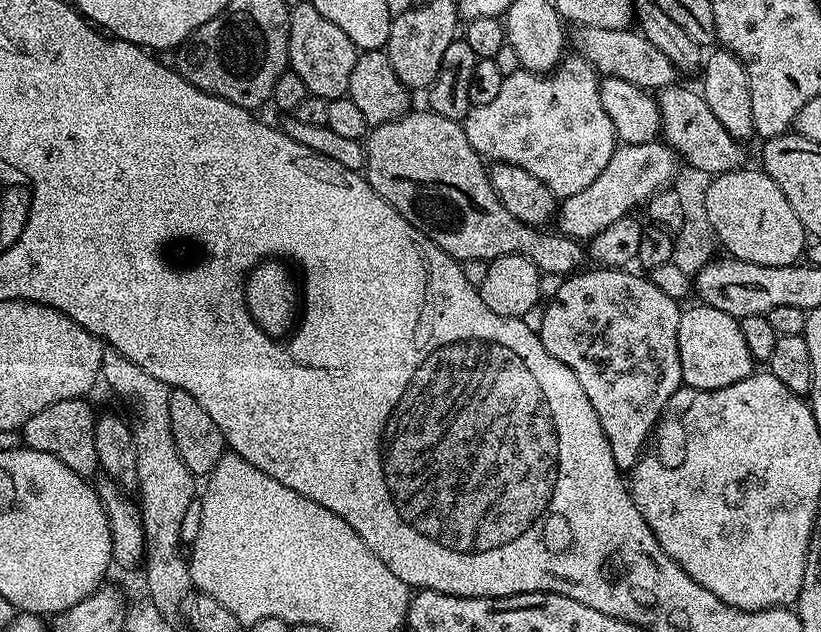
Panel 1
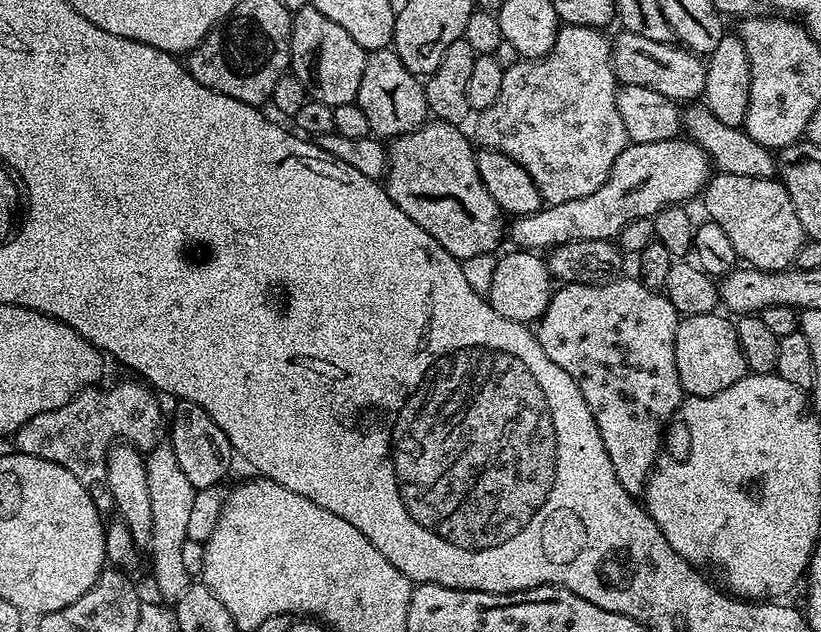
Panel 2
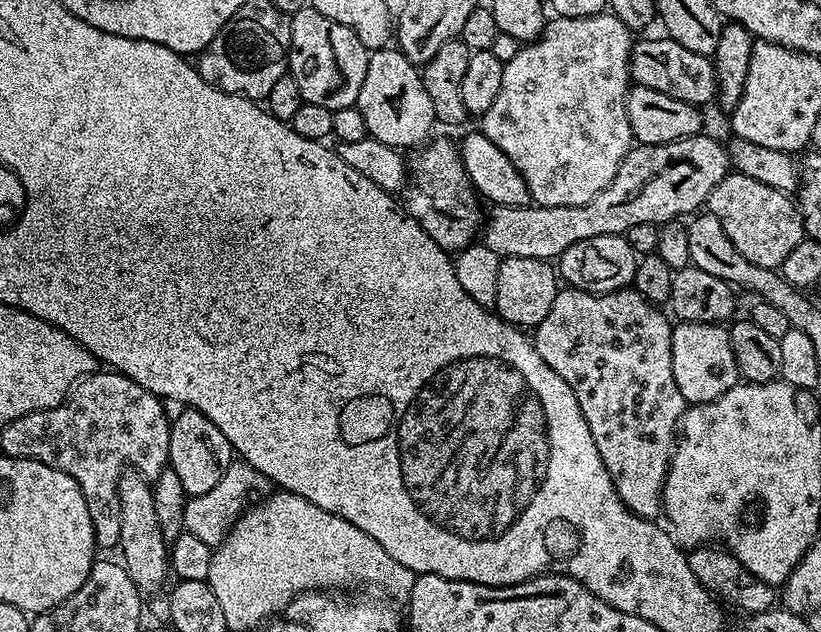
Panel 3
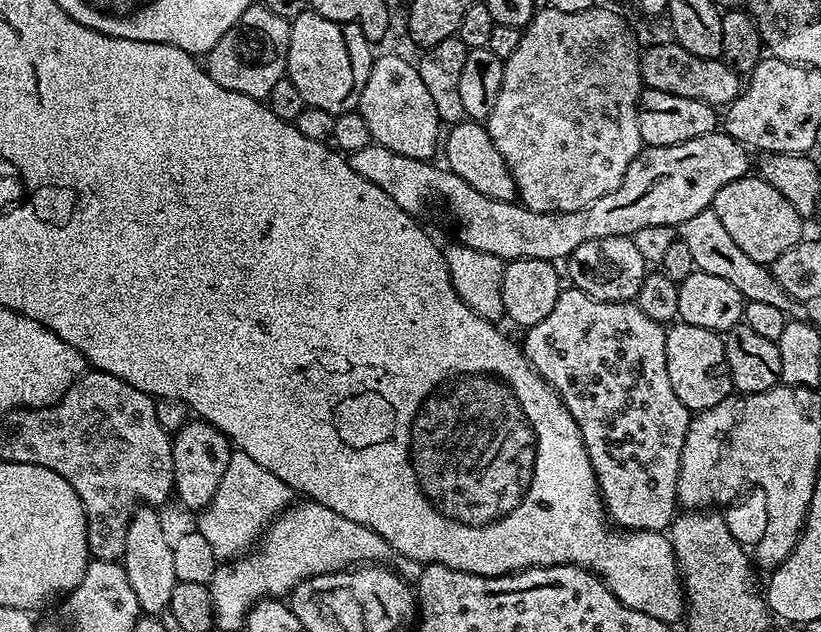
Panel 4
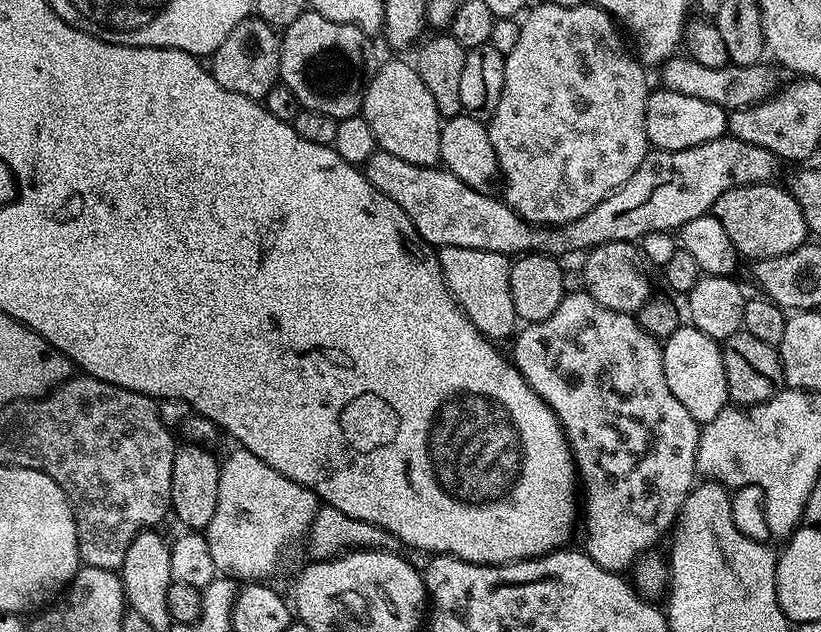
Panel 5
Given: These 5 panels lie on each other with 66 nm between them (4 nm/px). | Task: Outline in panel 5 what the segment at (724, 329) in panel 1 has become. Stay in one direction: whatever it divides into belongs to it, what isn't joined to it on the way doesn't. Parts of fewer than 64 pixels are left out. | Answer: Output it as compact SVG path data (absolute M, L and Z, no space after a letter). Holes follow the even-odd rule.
M681 326L678 330L674 330L674 334L670 334L667 340L663 341L662 347L664 349L662 370L666 370L666 386L670 386L670 394L674 394L674 398L678 398L678 402L682 402L682 406L686 406L690 418L694 418L699 425L709 424L714 418L718 418L718 414L722 414L722 410L729 407L730 404L726 386L726 366L721 345L714 338L702 334L702 330L691 326Z

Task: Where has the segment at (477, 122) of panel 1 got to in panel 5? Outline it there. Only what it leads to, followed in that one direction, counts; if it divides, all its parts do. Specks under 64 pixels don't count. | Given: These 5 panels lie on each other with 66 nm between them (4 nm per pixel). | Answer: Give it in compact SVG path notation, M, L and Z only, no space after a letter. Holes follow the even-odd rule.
M548 2L534 8L520 20L518 42L514 45L514 50L510 50L510 54L504 58L502 98L498 98L498 110L494 110L487 125L490 142L494 142L494 154L498 154L504 203L511 206L527 224L559 226L582 218L582 214L590 214L590 210L594 210L598 202L602 202L614 190L623 186L626 178L630 178L630 174L634 174L634 170L638 170L638 166L642 166L642 162L648 157L650 145L646 134L646 102L650 85L648 76L644 73L647 72L645 65L640 63L630 48L628 53L628 48L624 45L625 37L616 33L617 21L603 12L595 2L581 2L578 6L558 6L555 2Z

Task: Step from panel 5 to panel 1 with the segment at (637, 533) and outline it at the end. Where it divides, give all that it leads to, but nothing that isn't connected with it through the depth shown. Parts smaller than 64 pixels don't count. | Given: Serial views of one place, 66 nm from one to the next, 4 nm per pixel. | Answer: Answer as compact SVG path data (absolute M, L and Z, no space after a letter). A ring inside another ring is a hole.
M596 266L591 270L581 270L557 283L560 285L552 301L543 305L544 317L538 323L538 335L542 346L572 371L586 398L590 398L590 406L594 406L594 414L598 414L598 422L610 442L616 467L631 470L653 435L664 403L682 384L678 358L678 322L682 308L670 294L662 294L647 275L635 276L628 272L632 270L624 268Z

